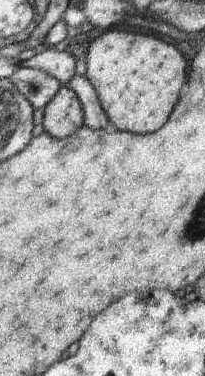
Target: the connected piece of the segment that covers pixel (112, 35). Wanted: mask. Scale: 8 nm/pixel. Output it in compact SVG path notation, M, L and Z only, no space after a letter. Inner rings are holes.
M109 30L88 47L85 77L94 87L108 120L118 130L152 134L160 130L180 98L186 84L186 58L180 50L156 36Z

